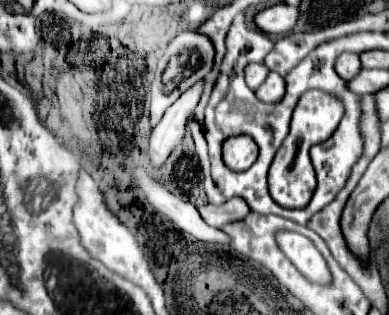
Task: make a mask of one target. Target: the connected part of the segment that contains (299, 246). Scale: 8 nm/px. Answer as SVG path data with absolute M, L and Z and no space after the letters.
M280 231L276 235L276 241L278 241L280 249L286 253L286 257L296 265L296 269L304 273L306 279L310 279L318 285L330 285L332 277L330 277L330 269L328 269L324 257L304 235Z

